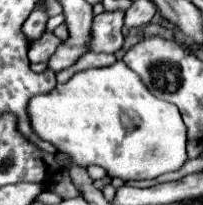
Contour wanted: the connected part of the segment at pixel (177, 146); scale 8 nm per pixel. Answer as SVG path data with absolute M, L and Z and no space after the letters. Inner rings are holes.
M123 61L75 73L51 93L33 97L27 115L35 135L53 143L73 165L99 165L123 181L153 179L179 169L187 159L181 113L173 103L155 99Z

